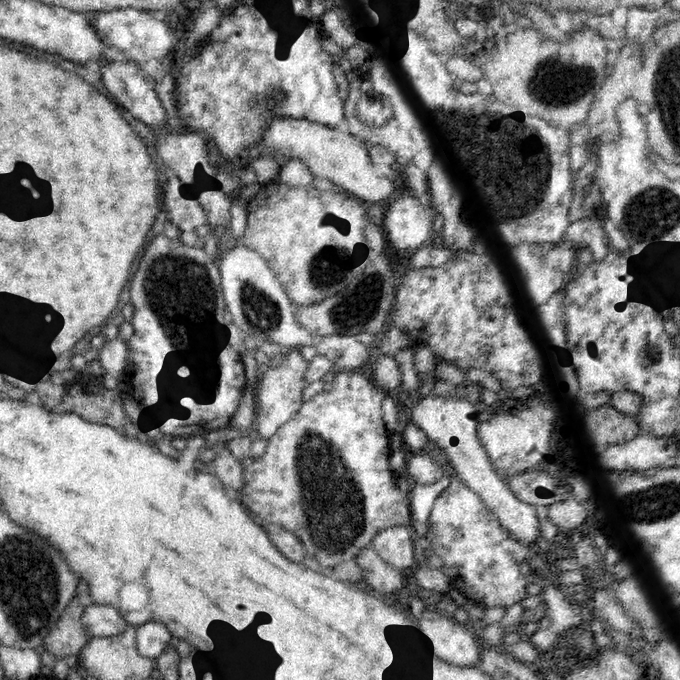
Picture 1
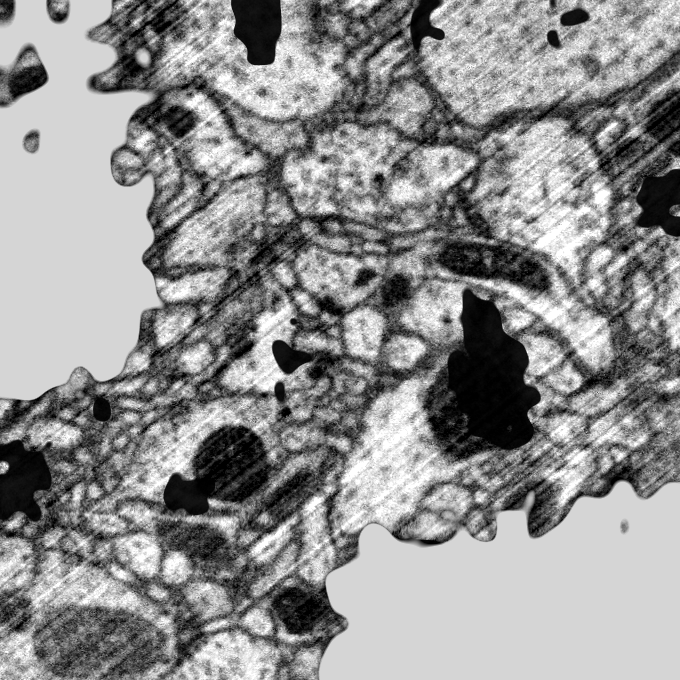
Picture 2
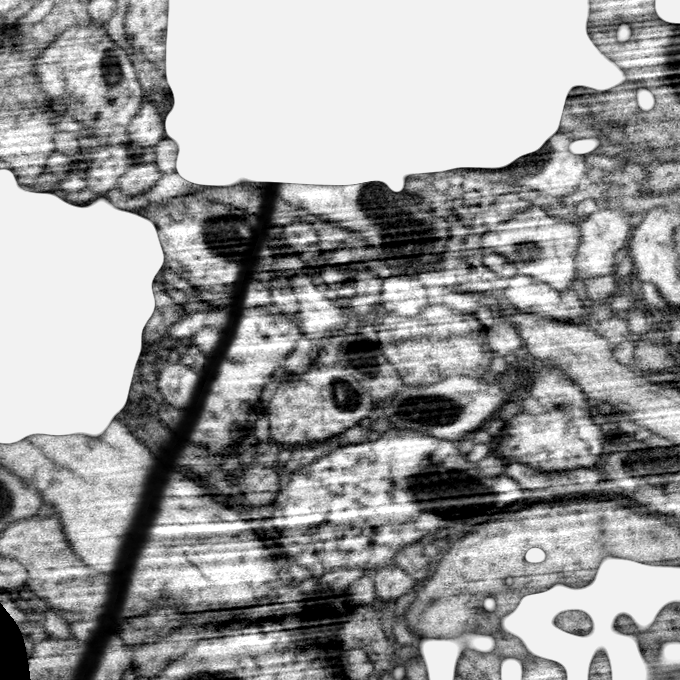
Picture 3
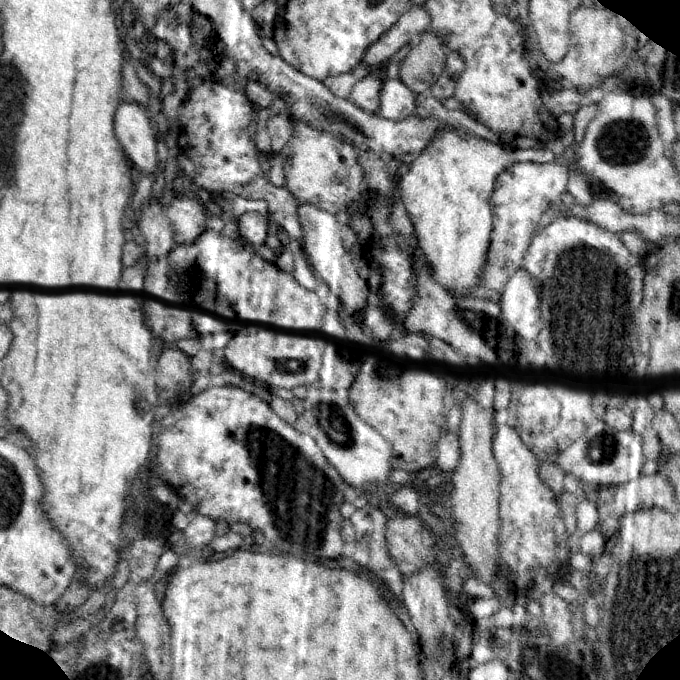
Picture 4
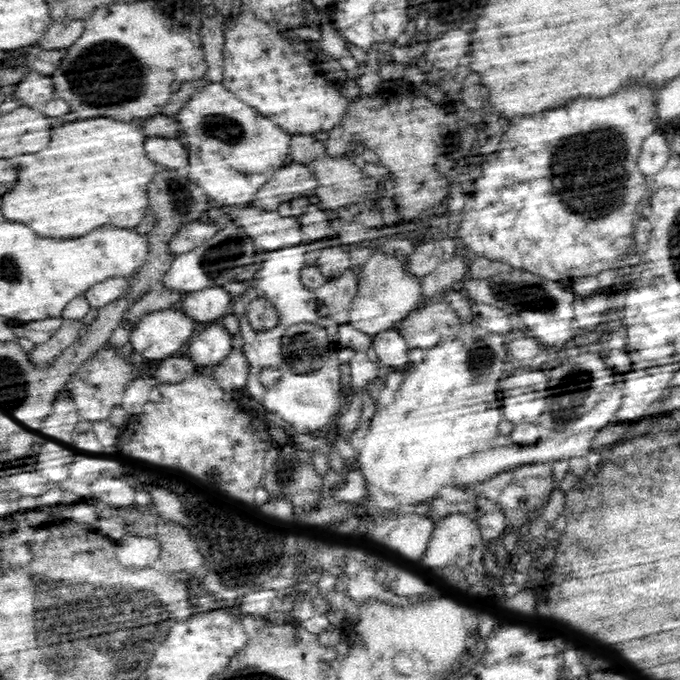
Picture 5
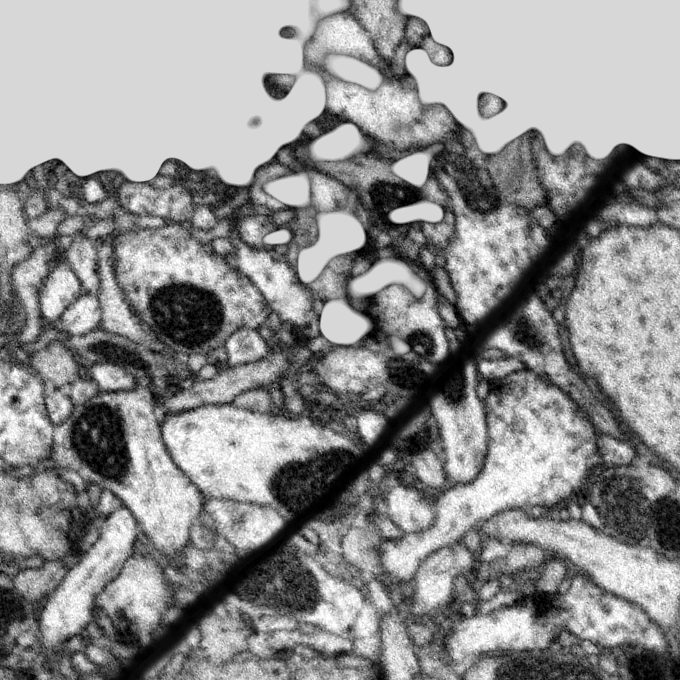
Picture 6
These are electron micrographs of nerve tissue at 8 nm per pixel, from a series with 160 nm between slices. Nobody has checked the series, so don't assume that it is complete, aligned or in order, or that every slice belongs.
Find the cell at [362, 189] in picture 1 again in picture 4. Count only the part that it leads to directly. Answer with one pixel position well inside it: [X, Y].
[475, 496]

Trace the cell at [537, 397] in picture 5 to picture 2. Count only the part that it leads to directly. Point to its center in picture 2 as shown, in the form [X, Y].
[539, 355]

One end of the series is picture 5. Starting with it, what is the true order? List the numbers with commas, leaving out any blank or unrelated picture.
5, 2, 6, 3, 4, 1

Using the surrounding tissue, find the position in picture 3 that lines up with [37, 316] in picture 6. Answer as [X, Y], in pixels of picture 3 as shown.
[138, 119]

